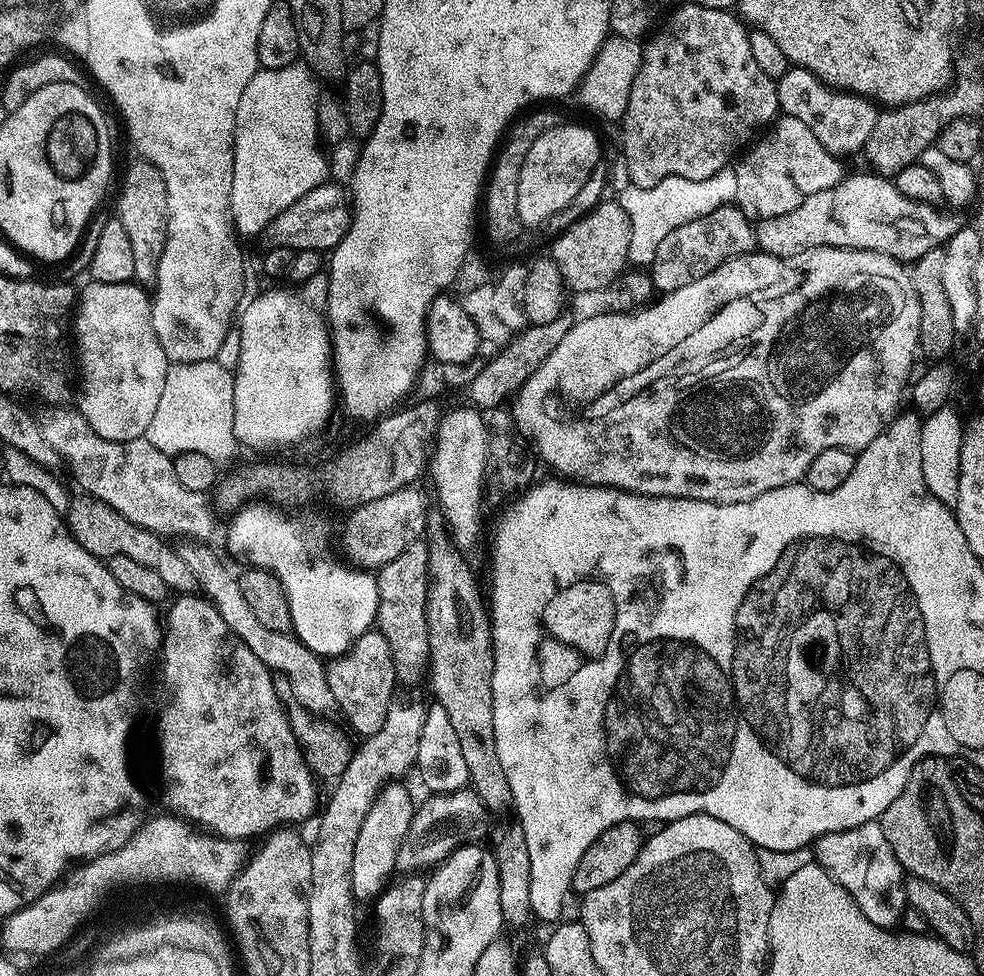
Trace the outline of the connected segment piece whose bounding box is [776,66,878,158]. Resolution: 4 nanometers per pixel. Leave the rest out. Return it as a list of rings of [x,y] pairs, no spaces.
[[[789,67],[788,72],[776,80],[776,93],[780,112],[798,118],[836,157],[848,158],[851,152],[859,148],[861,151],[874,131],[878,108],[869,97],[857,96],[855,92],[845,92],[825,84],[805,68]]]

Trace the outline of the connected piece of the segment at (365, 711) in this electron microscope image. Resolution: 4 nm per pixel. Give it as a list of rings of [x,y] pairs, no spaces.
[[[369,630],[356,639],[356,643],[347,653],[333,659],[327,665],[330,694],[334,694],[334,702],[338,712],[348,719],[348,724],[360,735],[367,738],[382,730],[382,722],[386,722],[386,710],[394,703],[392,696],[396,692],[396,663],[390,650],[390,642],[379,630]]]

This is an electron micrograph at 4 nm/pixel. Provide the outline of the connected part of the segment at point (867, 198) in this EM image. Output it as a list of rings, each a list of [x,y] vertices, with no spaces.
[[[845,175],[837,185],[811,195],[790,213],[760,220],[755,225],[759,251],[768,256],[800,258],[813,248],[857,248],[886,254],[892,260],[915,262],[966,227],[959,211],[940,213],[937,205],[906,198],[889,177],[871,175]]]

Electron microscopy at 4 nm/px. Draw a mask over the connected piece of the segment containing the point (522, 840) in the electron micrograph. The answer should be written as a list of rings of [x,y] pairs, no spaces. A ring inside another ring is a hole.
[[[432,518],[428,522],[426,543],[430,554],[430,570],[428,571],[428,633],[430,634],[430,668],[432,666],[432,690],[436,694],[435,703],[446,710],[450,723],[454,726],[458,743],[462,745],[462,759],[466,761],[466,774],[471,791],[475,792],[484,808],[487,819],[492,819],[492,829],[488,836],[492,849],[492,857],[498,866],[498,902],[502,902],[502,918],[510,929],[524,928],[533,923],[532,907],[530,906],[530,854],[526,854],[526,833],[522,830],[522,822],[514,806],[514,793],[510,791],[510,782],[502,770],[502,761],[498,759],[498,750],[494,746],[494,698],[492,697],[492,636],[489,615],[484,614],[484,606],[480,602],[480,588],[476,585],[476,576],[468,569],[465,556],[452,542],[447,534],[443,519]]]

